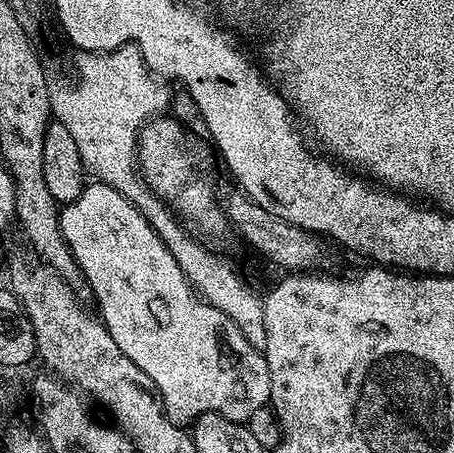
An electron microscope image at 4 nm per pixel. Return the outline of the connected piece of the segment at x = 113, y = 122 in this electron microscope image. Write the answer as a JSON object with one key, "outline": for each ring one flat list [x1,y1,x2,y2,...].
{"outline":[[121,45,105,53,105,61,101,61,101,77,81,81,81,89,69,89,65,97,50,88,50,107,52,116,61,120,75,138,86,170,96,180,115,187,119,195,126,197,149,220,163,243,167,243,171,255,175,255,194,290,209,304,223,311,223,315,227,315,231,323,235,323,235,327,247,335,247,343,251,343,251,347,264,350,267,331,262,294,257,294,249,286,248,279,233,266,231,258,212,253,205,246,208,244,202,243,186,228,181,218,174,214,169,202,149,188,139,168,138,137,150,118,168,110,165,109,169,105,168,88,170,86,164,80,150,73,135,45]]}

